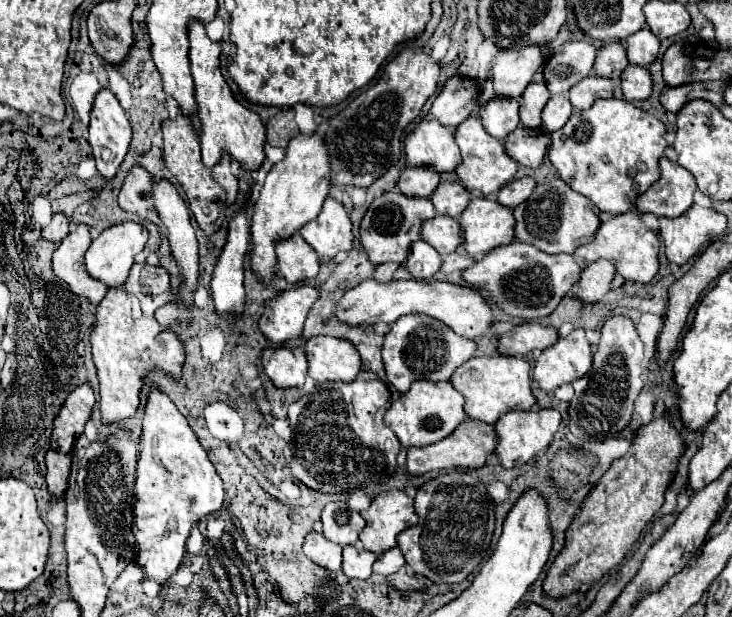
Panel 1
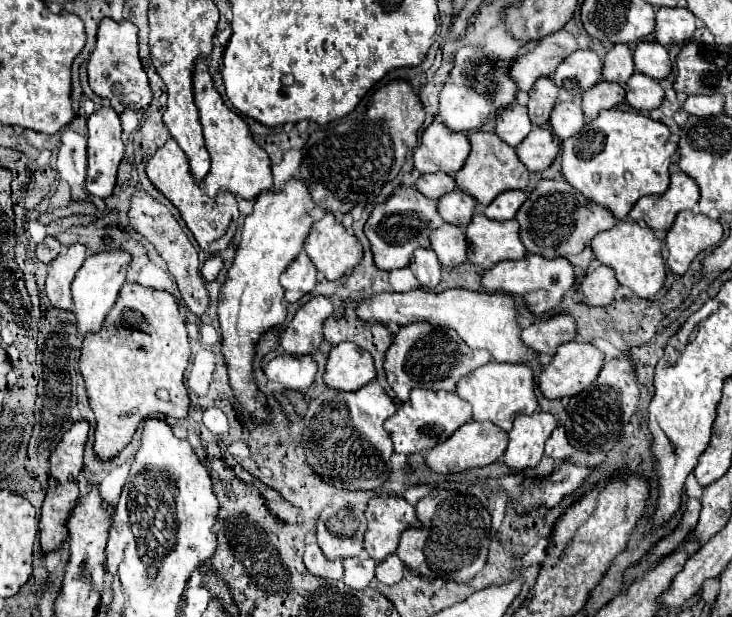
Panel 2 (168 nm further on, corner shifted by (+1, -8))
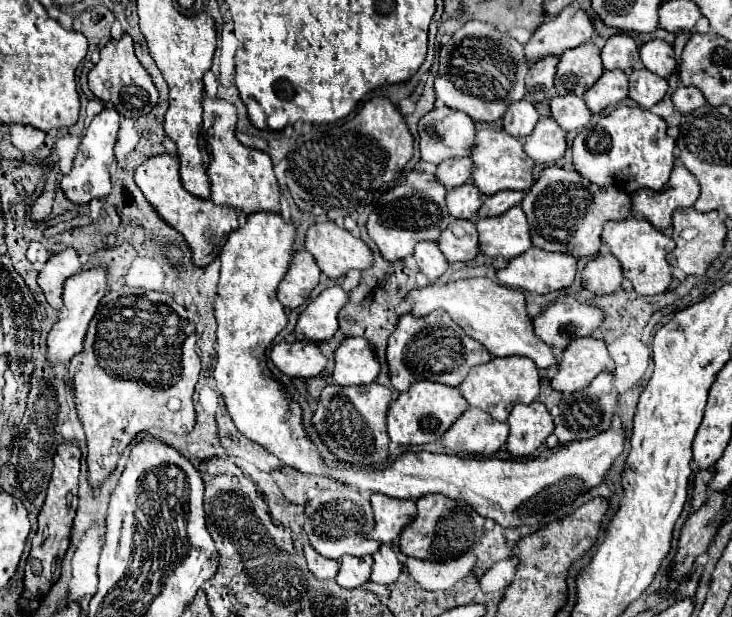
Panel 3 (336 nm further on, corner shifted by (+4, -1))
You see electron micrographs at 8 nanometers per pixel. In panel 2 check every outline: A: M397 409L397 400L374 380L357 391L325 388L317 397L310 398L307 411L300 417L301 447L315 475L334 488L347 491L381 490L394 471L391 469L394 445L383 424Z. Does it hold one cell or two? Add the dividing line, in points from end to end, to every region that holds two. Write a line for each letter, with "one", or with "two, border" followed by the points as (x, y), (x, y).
A: one

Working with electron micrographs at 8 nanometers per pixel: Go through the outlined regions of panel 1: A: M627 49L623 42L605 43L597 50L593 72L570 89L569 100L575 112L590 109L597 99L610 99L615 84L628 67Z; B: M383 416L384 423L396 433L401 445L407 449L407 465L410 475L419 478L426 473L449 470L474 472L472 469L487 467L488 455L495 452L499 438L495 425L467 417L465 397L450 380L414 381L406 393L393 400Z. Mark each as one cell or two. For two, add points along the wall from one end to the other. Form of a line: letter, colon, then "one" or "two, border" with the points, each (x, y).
A: two, border (592, 72), (601, 76), (607, 76), (614, 84)
B: two, border (467, 417), (452, 432), (435, 443), (409, 447), (407, 449)

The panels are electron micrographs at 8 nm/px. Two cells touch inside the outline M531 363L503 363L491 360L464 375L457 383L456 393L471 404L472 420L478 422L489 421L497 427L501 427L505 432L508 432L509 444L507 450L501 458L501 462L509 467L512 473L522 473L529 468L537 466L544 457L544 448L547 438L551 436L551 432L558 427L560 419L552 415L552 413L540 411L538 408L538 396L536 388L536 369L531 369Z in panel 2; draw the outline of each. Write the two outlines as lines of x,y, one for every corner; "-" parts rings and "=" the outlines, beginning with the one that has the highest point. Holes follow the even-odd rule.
491,360
464,375
457,383
456,393
471,404
472,420
478,422
489,421
505,432
513,427
515,417
519,415
532,415
538,408
536,388
536,369
531,369
531,363
503,363
=
537,410
532,415
519,415
508,432
509,444
501,462
512,473
522,473
537,466
544,457
544,448
560,419
552,413

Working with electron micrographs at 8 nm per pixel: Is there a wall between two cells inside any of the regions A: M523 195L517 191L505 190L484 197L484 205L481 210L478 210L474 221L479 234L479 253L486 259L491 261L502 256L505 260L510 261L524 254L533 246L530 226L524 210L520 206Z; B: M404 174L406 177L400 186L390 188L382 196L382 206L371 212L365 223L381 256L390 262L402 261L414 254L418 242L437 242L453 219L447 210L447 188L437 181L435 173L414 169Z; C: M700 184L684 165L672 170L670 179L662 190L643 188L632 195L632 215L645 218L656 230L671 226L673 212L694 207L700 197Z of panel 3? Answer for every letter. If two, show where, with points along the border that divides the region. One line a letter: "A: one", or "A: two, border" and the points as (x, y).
A: two, border (519, 204), (517, 203), (497, 215), (476, 218)
B: one
C: one

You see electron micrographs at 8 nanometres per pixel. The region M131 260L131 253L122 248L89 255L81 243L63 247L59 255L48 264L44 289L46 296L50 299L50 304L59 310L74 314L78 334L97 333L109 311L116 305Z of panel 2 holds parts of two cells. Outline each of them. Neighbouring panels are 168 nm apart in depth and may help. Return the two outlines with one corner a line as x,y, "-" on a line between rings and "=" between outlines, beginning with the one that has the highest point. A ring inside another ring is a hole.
73,243
69,247
63,247
59,255
48,264
44,290
50,304
59,310
72,312
71,283
88,255
88,250
83,244
=
122,248
100,251
85,258
85,262
75,275
75,280
71,283
72,313
76,320
78,334
93,334
101,330
109,311
116,305
123,283
126,282
127,268
131,260
131,253

